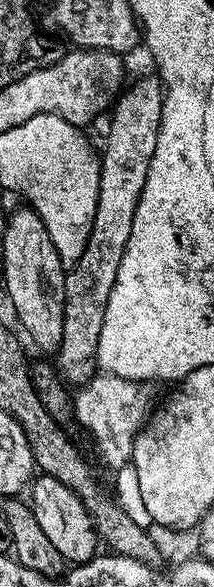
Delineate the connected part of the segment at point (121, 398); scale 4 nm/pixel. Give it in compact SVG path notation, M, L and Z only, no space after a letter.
M110 373L103 377L95 375L72 397L72 417L90 432L90 437L98 448L99 459L111 471L131 464L134 441L138 438L138 432L144 428L155 404L154 397L150 394L151 386L139 381L125 381L124 378L113 377Z

